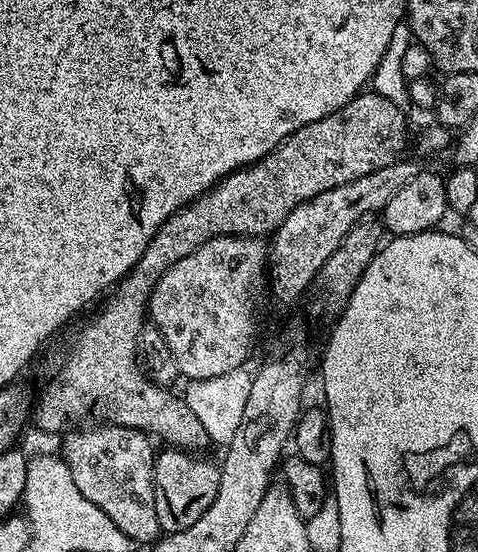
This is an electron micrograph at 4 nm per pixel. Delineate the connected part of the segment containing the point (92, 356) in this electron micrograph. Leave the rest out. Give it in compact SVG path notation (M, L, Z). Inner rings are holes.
M373 89L363 90L352 101L348 101L348 105L344 105L336 113L332 113L328 117L324 117L320 121L312 121L312 125L304 125L300 129L296 129L296 133L288 136L281 145L276 149L272 149L263 159L258 159L249 167L240 167L230 175L225 175L220 182L214 184L210 190L205 191L198 199L193 199L188 206L181 207L172 217L168 217L168 221L164 221L164 225L156 233L156 237L152 237L152 241L148 241L148 249L144 249L144 253L140 257L140 261L136 261L136 265L132 265L132 269L126 276L118 280L109 292L106 304L83 325L78 331L78 336L74 339L74 344L70 347L70 352L62 359L62 364L58 367L58 372L47 381L42 387L42 392L38 395L38 404L32 407L32 423L35 423L42 431L62 431L65 432L73 419L86 419L91 415L91 420L102 421L107 415L107 420L113 421L119 427L134 427L137 431L145 431L149 433L155 440L163 439L163 444L169 445L171 448L180 451L189 451L191 453L205 452L205 447L211 446L208 432L205 431L204 425L200 425L196 413L192 413L192 409L188 409L185 398L181 394L173 395L173 390L158 386L149 375L146 374L143 364L140 362L140 352L138 350L138 338L142 336L142 329L148 319L148 308L150 306L150 295L154 291L155 285L160 281L160 277L164 277L164 273L176 261L180 261L184 257L188 257L188 253L192 253L196 249L200 249L200 245L204 245L208 241L212 241L221 235L232 235L235 237L266 237L278 230L279 225L284 221L284 217L288 217L288 213L292 213L292 209L296 209L296 205L300 205L304 201L308 201L312 197L316 197L320 193L328 193L328 189L336 189L340 185L348 185L350 181L356 181L358 177L364 177L368 173L376 173L376 169L384 169L384 165L392 165L403 158L406 147L406 115L402 112L403 108L399 104L388 101L388 97L380 97Z

